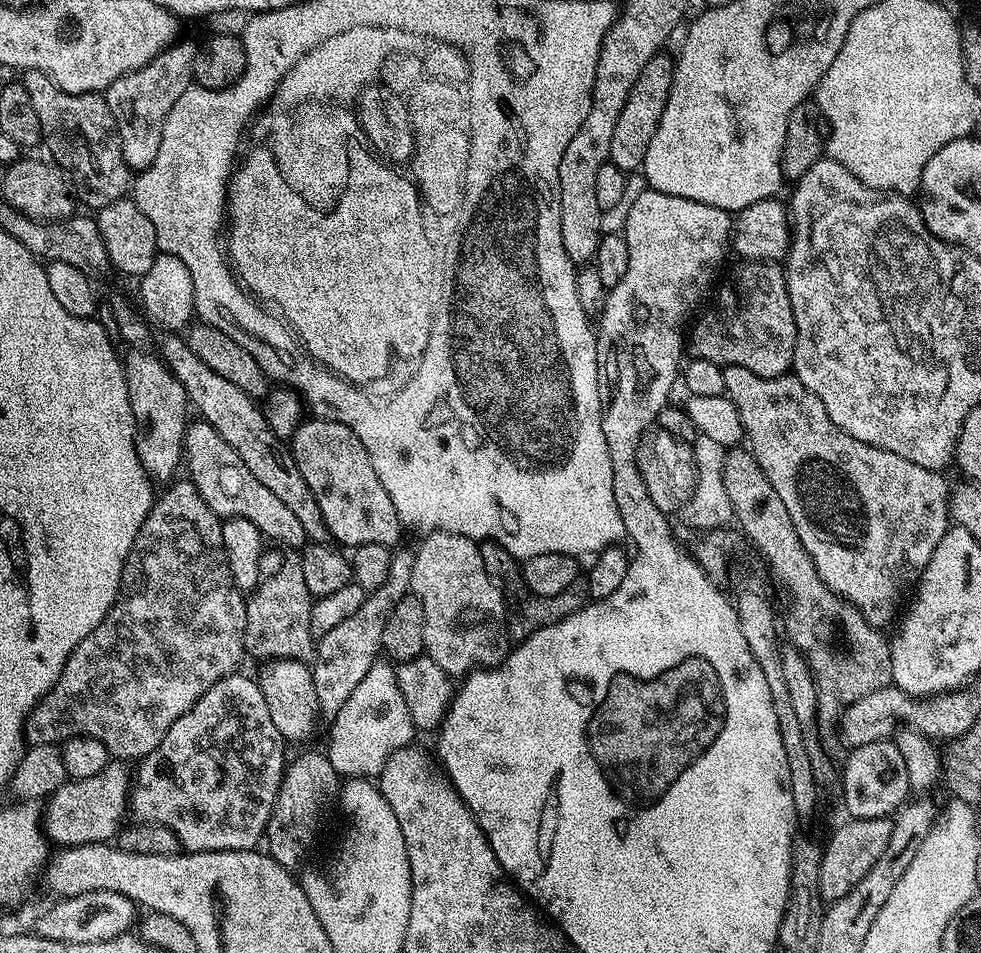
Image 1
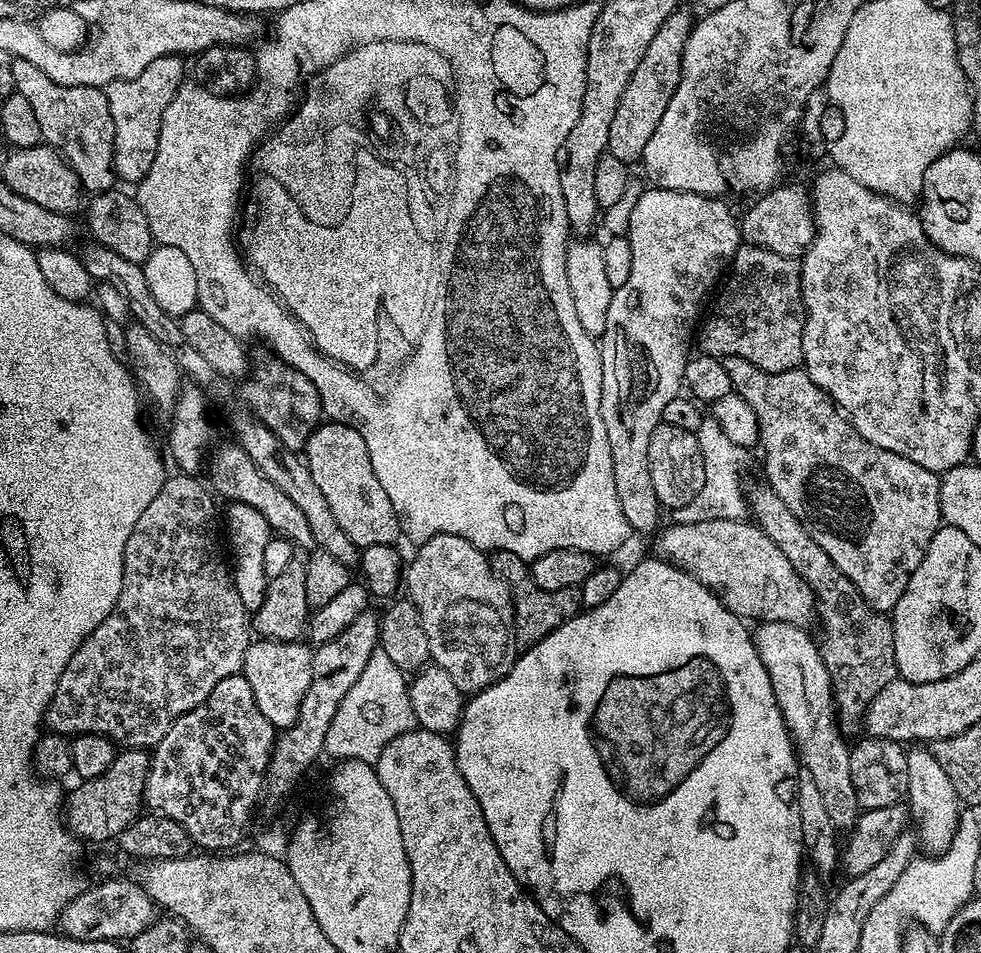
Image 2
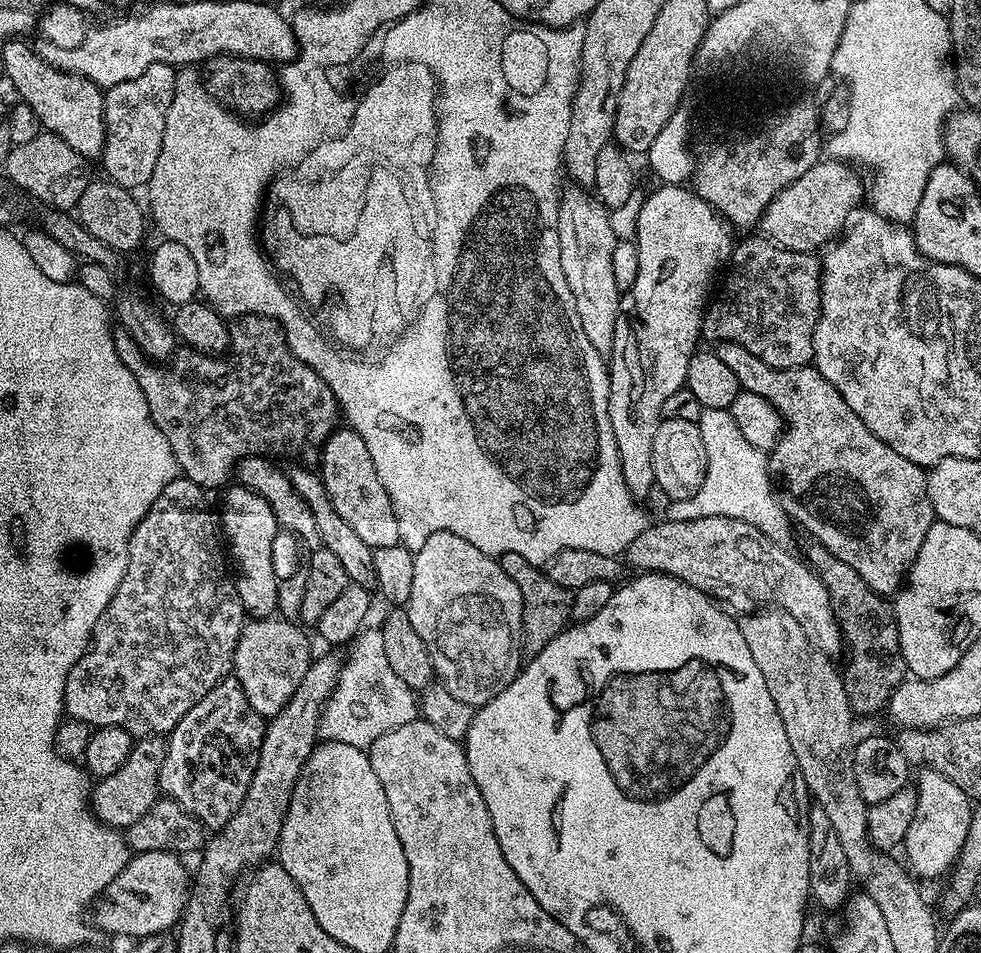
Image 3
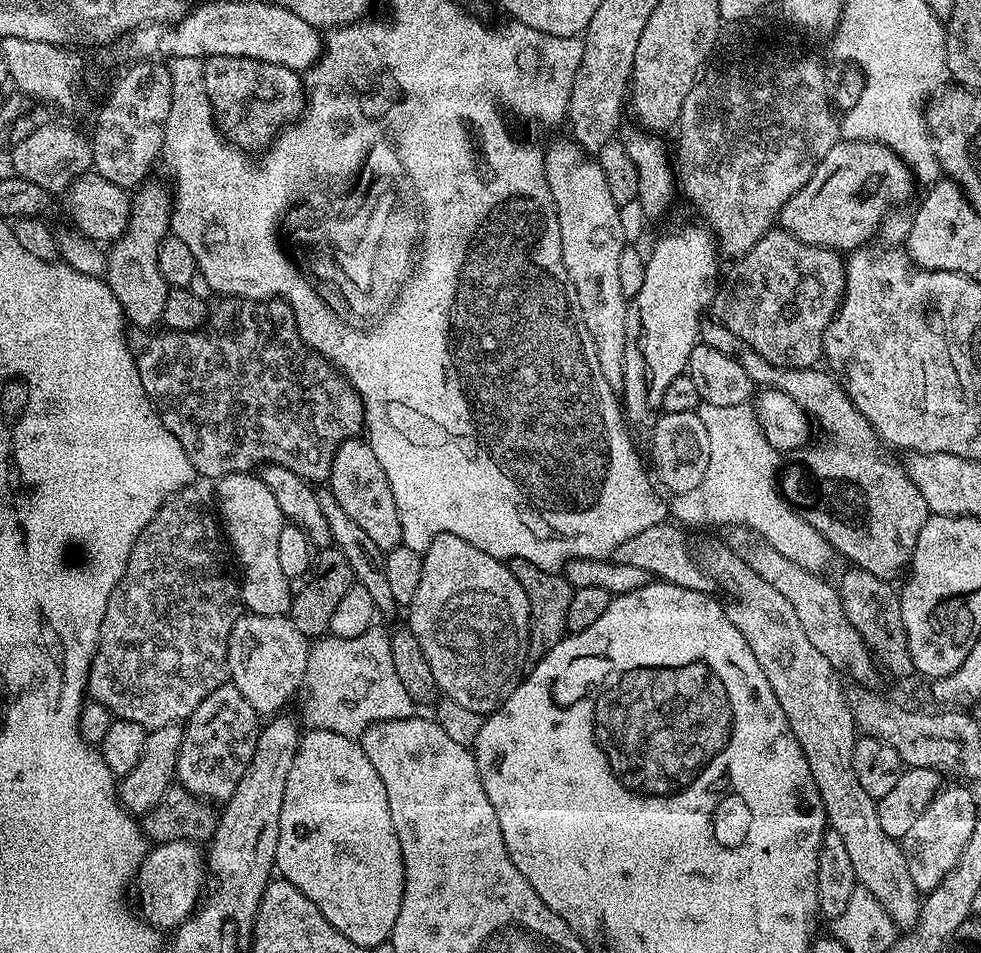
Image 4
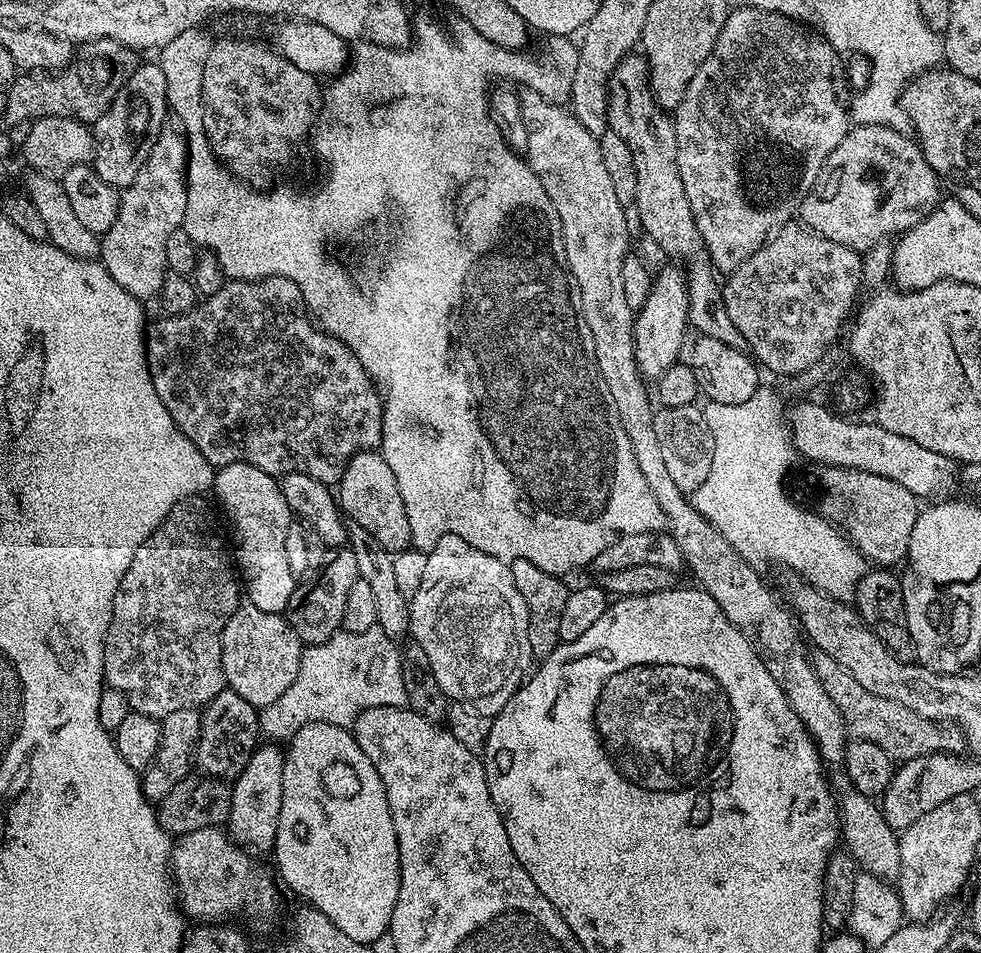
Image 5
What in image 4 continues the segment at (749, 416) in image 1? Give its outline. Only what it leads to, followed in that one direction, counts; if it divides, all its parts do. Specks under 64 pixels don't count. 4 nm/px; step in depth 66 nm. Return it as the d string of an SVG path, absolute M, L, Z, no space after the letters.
M716 318L705 319L701 323L700 340L706 346L714 346L714 350L726 354L726 358L734 358L734 362L738 362L738 366L742 366L742 370L750 374L753 385L761 389L777 388L782 394L788 394L790 398L794 398L794 402L802 406L804 415L809 421L814 422L815 427L817 424L818 427L824 428L825 440L820 440L817 444L805 443L804 447L797 448L791 453L789 460L792 461L785 468L783 465L778 476L781 496L796 509L802 519L810 522L814 530L818 530L818 534L822 534L822 538L826 538L835 553L840 555L841 552L855 567L885 578L892 578L895 572L902 571L903 573L909 567L914 554L914 546L918 546L918 534L922 534L922 526L926 526L928 521L930 515L928 500L922 498L922 490L914 486L914 482L908 476L907 467L900 465L899 468L894 461L884 457L883 450L885 449L876 431L872 429L868 419L856 409L854 402L845 392L843 383L837 377L835 380L832 377L835 375L831 371L819 372L819 367L816 366L779 368L766 362L766 358L762 358L762 354L758 354L758 350L754 350L750 342L742 342L738 334L731 332Z

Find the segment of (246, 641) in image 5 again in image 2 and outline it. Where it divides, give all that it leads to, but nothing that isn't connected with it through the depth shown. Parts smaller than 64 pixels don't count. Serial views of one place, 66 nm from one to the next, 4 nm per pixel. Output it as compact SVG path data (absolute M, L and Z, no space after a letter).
M262 638L248 645L242 675L250 683L259 710L278 730L288 728L297 718L302 698L313 680L312 654L313 649L300 640L279 642Z

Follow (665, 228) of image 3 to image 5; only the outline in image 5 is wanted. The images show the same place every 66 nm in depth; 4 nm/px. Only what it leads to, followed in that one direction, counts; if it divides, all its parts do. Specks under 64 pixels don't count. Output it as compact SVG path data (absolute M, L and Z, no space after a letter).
M664 268L655 273L650 294L634 316L632 333L636 343L636 367L644 378L658 378L670 365L677 363L684 348L684 335L690 332L688 281L685 273L676 268Z

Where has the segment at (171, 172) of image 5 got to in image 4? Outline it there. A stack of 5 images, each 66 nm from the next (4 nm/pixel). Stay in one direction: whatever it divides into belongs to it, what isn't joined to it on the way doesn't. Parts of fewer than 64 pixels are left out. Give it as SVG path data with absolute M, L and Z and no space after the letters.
M145 183L135 189L128 228L107 249L106 283L118 298L129 325L140 330L152 330L163 321L170 285L158 270L158 250L172 227L172 193L160 184Z

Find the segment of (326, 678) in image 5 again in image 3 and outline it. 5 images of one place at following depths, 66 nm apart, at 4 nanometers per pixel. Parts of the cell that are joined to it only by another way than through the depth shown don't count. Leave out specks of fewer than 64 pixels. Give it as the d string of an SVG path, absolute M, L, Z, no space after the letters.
M379 630L361 632L347 652L348 660L346 656L336 689L320 714L319 739L344 742L346 746L367 750L374 738L382 738L382 734L390 734L390 730L398 730L398 726L406 726L406 722L418 718L418 696L414 689L402 682L402 678L398 678L398 674L394 674L390 661L386 659Z

